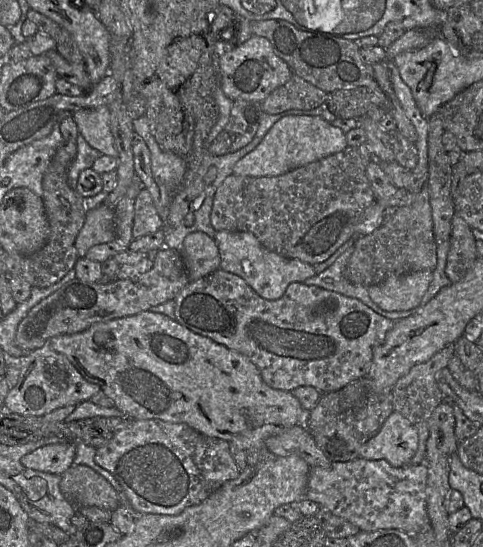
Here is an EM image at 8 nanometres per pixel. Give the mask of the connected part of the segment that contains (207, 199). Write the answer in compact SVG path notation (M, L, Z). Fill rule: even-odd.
M326 103L311 110L288 110L275 115L270 115L263 111L260 116L257 132L248 145L233 153L228 153L220 156L214 156L209 152L206 152L198 168L187 168L182 187L178 189L172 197L170 203L170 211L165 222L165 226L162 229L165 233L165 247L181 251L185 237L195 231L204 232L212 238L215 237L217 231L211 224L210 215L212 211L214 195L217 189L228 176L233 174L233 168L235 164L248 153L253 151L261 143L272 126L287 115L319 116L329 123L332 123L337 119L337 117L329 111ZM191 211L194 212L194 223L191 226L186 226L183 221L186 215Z

